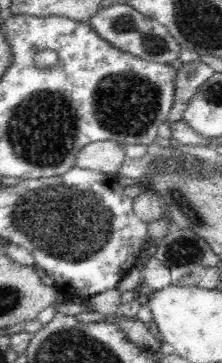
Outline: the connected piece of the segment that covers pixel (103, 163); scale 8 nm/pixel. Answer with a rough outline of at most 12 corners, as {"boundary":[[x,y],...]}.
{"boundary":[[114,141],[90,143],[75,165],[116,177],[127,158]]}

